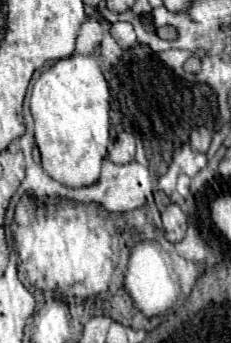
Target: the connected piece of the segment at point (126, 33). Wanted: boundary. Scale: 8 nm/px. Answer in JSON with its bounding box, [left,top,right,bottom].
[110,22,130,50]

